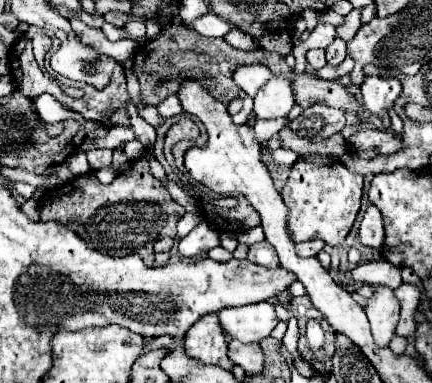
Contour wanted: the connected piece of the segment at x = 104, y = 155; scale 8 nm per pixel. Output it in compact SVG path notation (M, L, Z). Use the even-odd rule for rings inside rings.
M95 148L95 150L87 150L85 154L87 154L89 164L91 164L95 170L99 170L99 168L105 168L105 166L111 164L111 154L113 154L113 152L111 152L111 150Z

